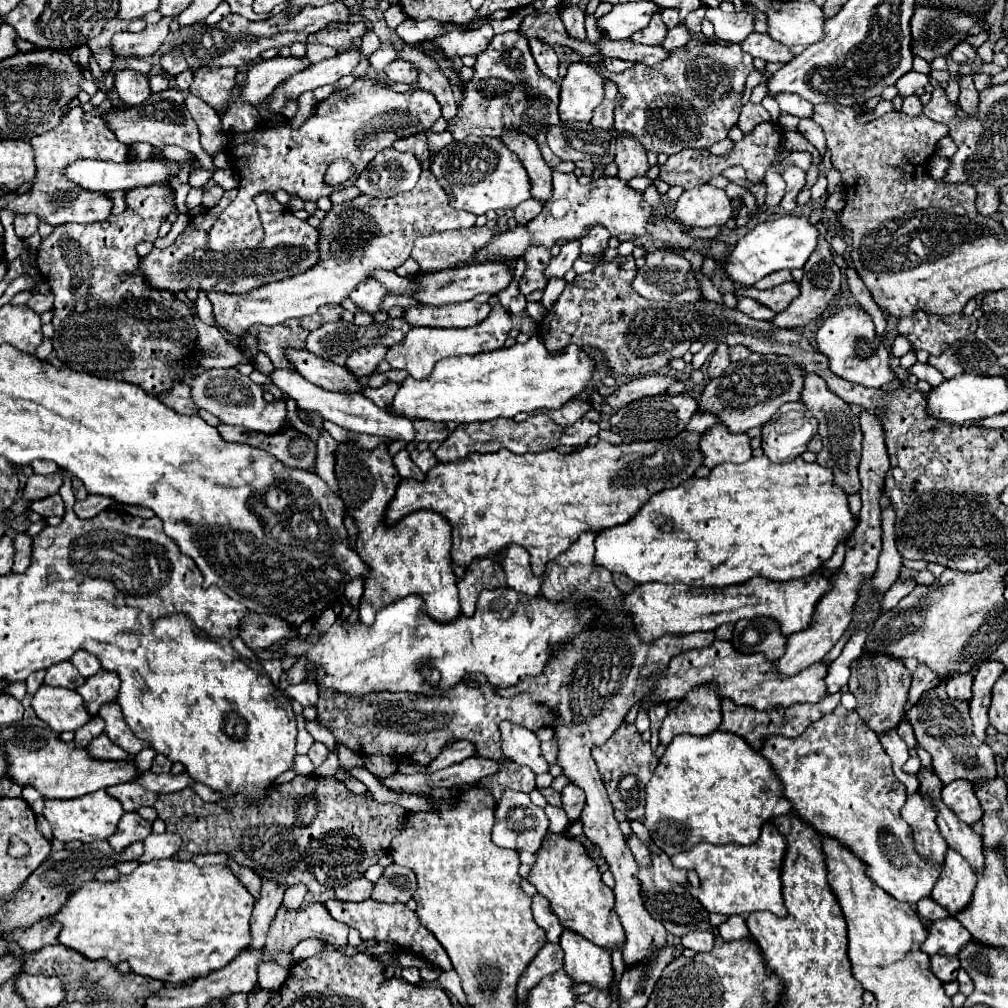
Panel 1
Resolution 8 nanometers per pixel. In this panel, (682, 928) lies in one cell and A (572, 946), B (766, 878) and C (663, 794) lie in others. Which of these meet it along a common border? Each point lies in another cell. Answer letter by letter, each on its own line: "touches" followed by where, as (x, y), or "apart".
A: apart
B: touches (696, 899)
C: touches (664, 852)

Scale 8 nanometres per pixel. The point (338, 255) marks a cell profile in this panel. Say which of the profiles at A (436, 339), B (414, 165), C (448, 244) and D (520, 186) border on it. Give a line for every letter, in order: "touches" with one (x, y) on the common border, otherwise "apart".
A: apart
B: touches (394, 194)
C: touches (438, 232)
D: touches (448, 195)

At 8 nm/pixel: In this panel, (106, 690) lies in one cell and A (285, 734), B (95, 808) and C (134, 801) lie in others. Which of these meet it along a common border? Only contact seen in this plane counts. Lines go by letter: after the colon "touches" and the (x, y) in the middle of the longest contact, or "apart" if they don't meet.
A: touches (119, 679)
B: apart
C: apart

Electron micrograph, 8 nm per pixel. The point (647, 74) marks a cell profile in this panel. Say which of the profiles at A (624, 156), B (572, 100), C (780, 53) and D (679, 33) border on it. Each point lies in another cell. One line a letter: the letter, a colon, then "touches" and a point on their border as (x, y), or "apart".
A: touches (640, 143)
B: touches (597, 72)
C: touches (745, 51)
D: touches (684, 44)

